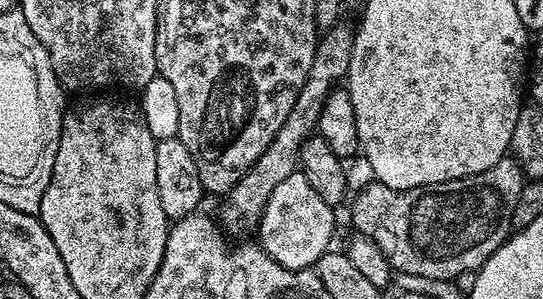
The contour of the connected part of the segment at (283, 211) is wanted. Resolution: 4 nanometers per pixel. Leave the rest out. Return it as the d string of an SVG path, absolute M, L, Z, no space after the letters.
M296 170L280 182L269 194L269 202L265 202L265 210L259 219L257 243L269 254L273 262L289 270L302 268L314 269L318 260L332 247L331 239L335 236L335 212L332 205L317 194L317 190L309 182L302 171Z

